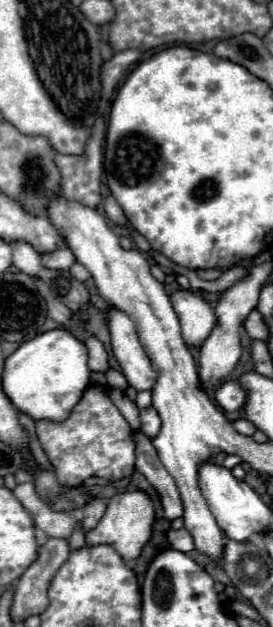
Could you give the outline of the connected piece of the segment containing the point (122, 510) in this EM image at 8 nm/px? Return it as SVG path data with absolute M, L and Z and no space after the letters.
M139 489L137 491L123 491L123 493L117 493L109 499L105 515L91 531L87 531L85 541L89 545L109 543L121 553L121 557L125 561L131 561L131 559L139 557L143 545L149 541L151 531L153 531L153 521L155 521L155 505L153 505L151 497Z

